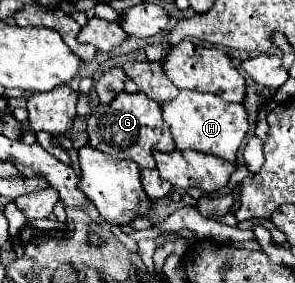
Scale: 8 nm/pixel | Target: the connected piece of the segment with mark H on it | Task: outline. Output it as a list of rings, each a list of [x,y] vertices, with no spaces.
[[[181,91],[173,101],[163,103],[163,117],[171,127],[177,149],[193,149],[199,153],[217,155],[229,163],[235,163],[237,151],[249,131],[249,115],[245,107],[241,103],[227,103],[213,93]]]

